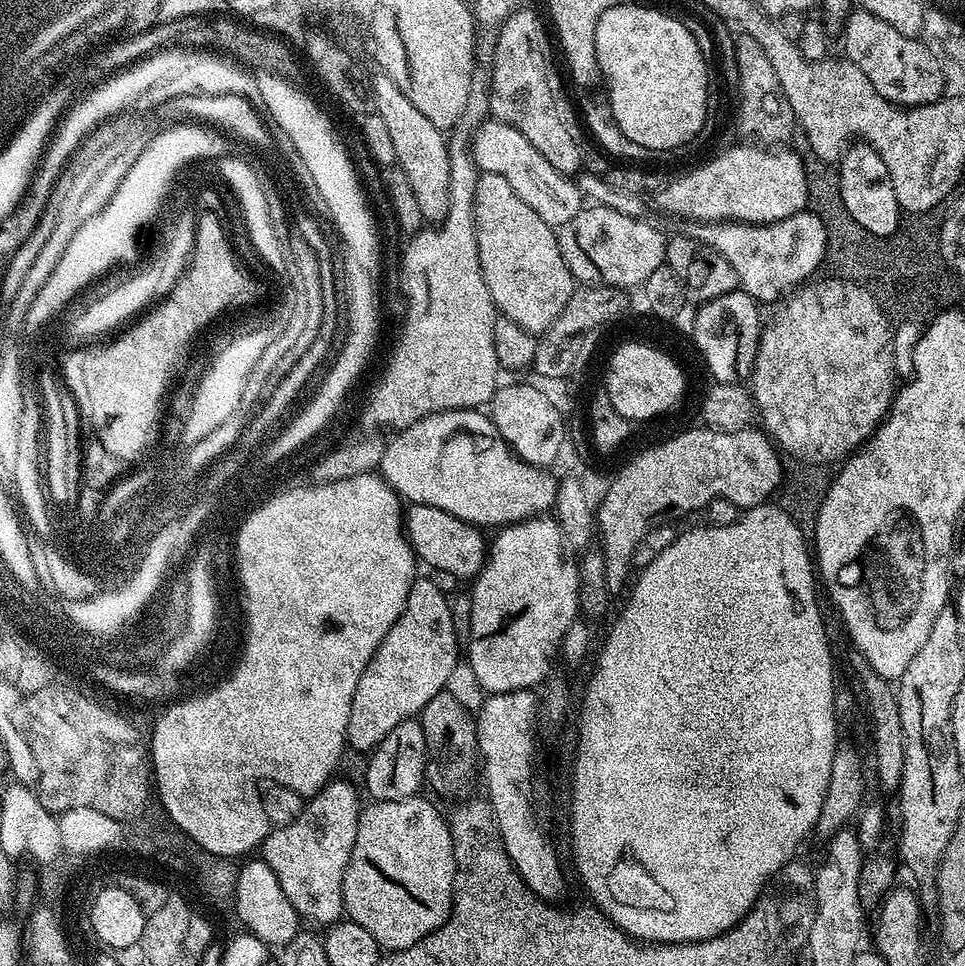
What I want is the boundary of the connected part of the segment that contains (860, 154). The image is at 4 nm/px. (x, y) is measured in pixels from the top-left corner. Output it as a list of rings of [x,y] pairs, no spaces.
[[[863,142],[853,143],[838,161],[838,179],[842,202],[850,218],[854,218],[862,230],[875,236],[895,235],[902,224],[900,203],[898,198],[894,198],[894,186],[888,177],[886,162],[878,158],[872,147]]]

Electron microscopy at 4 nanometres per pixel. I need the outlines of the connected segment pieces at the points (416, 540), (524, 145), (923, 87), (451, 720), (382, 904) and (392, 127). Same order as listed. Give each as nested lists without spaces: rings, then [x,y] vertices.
[[[408,504],[404,518],[404,527],[408,543],[415,552],[417,561],[421,565],[428,564],[429,569],[450,570],[458,578],[475,578],[484,568],[488,558],[489,545],[479,527],[467,524],[462,518],[454,514],[446,514],[446,510],[438,510],[438,506],[425,504]]]
[[[489,118],[472,133],[470,147],[481,173],[489,172],[506,178],[506,182],[510,182],[510,190],[514,190],[514,194],[518,194],[518,198],[522,198],[522,202],[526,202],[526,206],[530,206],[530,210],[542,218],[542,222],[562,226],[580,212],[582,193],[575,179],[554,170],[554,166],[550,166],[550,162],[546,162],[546,158],[542,158],[534,146],[530,146],[530,141],[514,130],[514,126]]]
[[[852,10],[848,12],[846,19],[843,21],[844,25],[844,52],[843,55],[847,59],[854,62],[854,66],[858,66],[858,70],[862,70],[862,74],[866,74],[866,78],[870,78],[870,86],[874,86],[874,90],[878,90],[878,94],[882,94],[882,98],[886,98],[892,104],[898,104],[901,108],[917,108],[923,104],[933,104],[935,100],[941,99],[945,95],[944,89],[944,72],[940,69],[940,64],[936,61],[936,56],[923,44],[923,39],[915,36],[907,36],[906,34],[898,34],[898,30],[894,30],[894,26],[890,26],[886,22],[882,22],[882,18],[874,18],[874,14],[863,10]]]
[[[445,690],[434,694],[434,698],[430,698],[430,702],[426,702],[418,719],[426,734],[428,761],[424,771],[424,782],[429,789],[432,787],[433,794],[431,793],[431,795],[433,797],[441,796],[444,800],[452,800],[451,802],[467,797],[472,779],[475,776],[477,779],[478,776],[476,722],[473,713],[471,711],[468,713],[456,701],[452,690]]]
[[[417,794],[410,798],[401,800],[378,800],[368,805],[361,811],[358,818],[358,834],[354,838],[354,850],[350,854],[350,862],[346,866],[346,874],[342,878],[342,898],[344,899],[344,910],[347,919],[353,920],[362,930],[366,930],[380,944],[384,950],[399,950],[414,946],[426,934],[438,930],[452,915],[452,887],[454,886],[454,874],[456,873],[456,863],[454,862],[454,846],[452,845],[452,835],[448,829],[448,820],[431,804],[431,799],[423,800],[423,795]]]
[[[380,74],[377,77],[370,84],[375,115],[386,122],[390,139],[394,142],[396,164],[406,174],[406,179],[414,189],[414,198],[422,210],[422,218],[429,225],[439,225],[446,218],[450,206],[450,158],[445,133],[416,109],[414,102],[410,102],[410,98],[406,98],[406,94],[394,86],[389,76]]]

